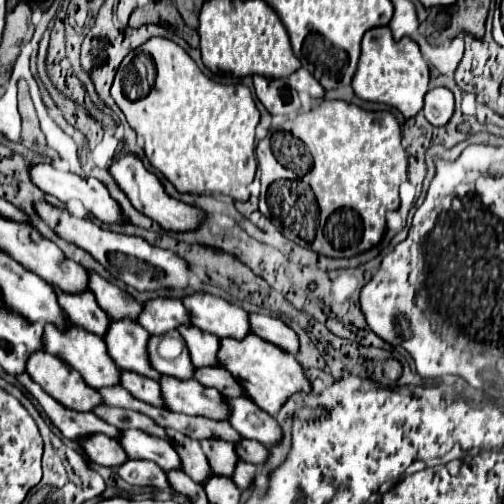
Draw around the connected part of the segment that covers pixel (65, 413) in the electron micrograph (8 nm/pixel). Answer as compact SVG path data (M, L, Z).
M28 374L18 376L18 380L40 402L40 406L44 408L44 412L48 414L48 418L52 420L52 424L66 438L80 440L80 438L86 438L86 434L106 434L108 438L116 438L118 440L118 434L122 434L120 430L116 430L114 426L110 426L108 422L104 422L96 414L74 412L74 410L64 408L60 402L54 402L54 398L50 398Z

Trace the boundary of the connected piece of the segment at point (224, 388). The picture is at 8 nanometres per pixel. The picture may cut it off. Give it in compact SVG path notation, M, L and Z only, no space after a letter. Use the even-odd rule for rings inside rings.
M196 368L194 378L198 382L202 382L204 386L220 390L224 396L248 398L246 390L242 390L242 386L238 386L238 382L234 382L234 376L224 368Z

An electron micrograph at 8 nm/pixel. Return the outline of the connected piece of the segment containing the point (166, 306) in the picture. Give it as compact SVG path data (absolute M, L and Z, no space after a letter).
M152 300L144 304L144 312L138 320L150 334L166 334L170 330L178 330L178 326L192 326L190 314L180 300Z

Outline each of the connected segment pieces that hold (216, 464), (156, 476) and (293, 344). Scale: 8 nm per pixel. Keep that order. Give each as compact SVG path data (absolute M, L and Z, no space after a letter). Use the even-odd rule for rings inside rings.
M218 438L202 440L200 446L206 452L210 468L214 470L214 474L222 474L226 478L234 476L234 466L240 462L240 458L236 454L236 446L232 446L230 442L218 440Z
M128 460L116 468L118 476L134 486L152 486L152 488L170 488L166 472L150 460Z
M250 314L250 324L252 324L252 332L258 334L260 338L272 342L274 346L294 356L298 354L300 350L298 334L292 328L288 328L280 318L270 318L266 314Z

